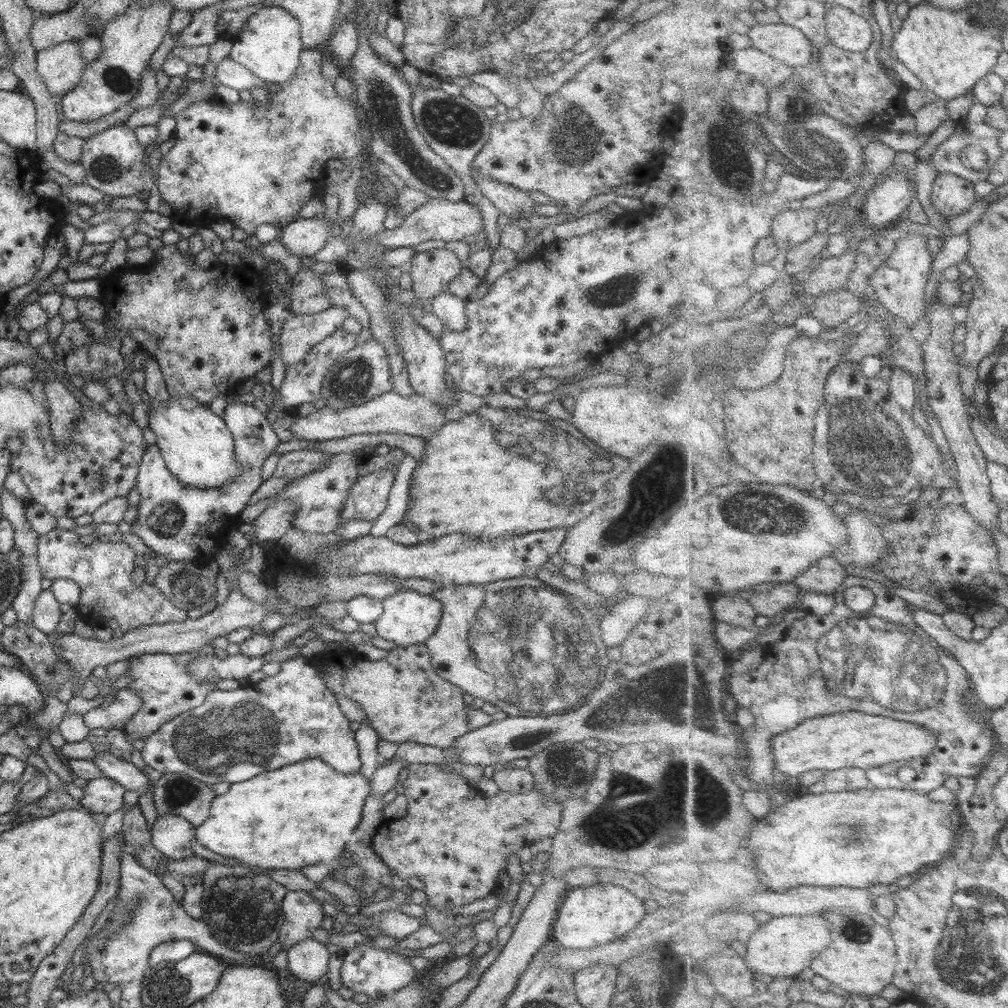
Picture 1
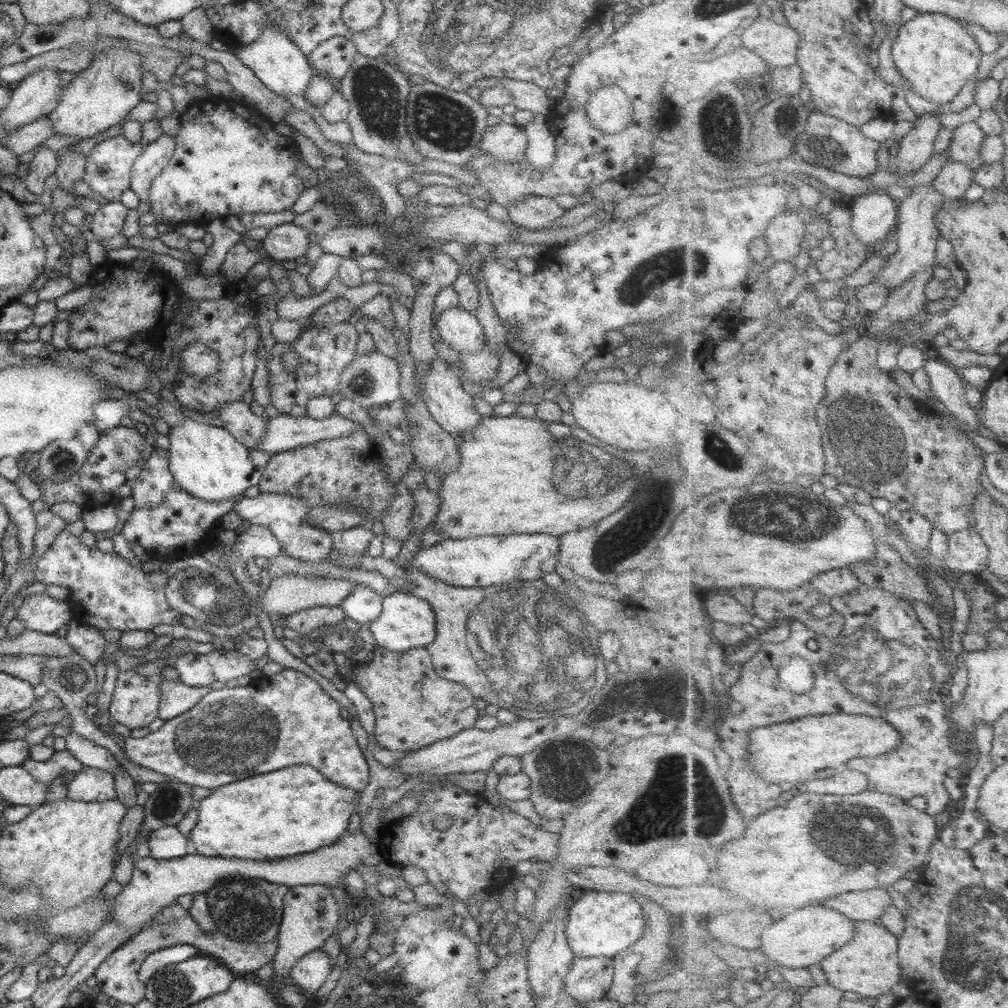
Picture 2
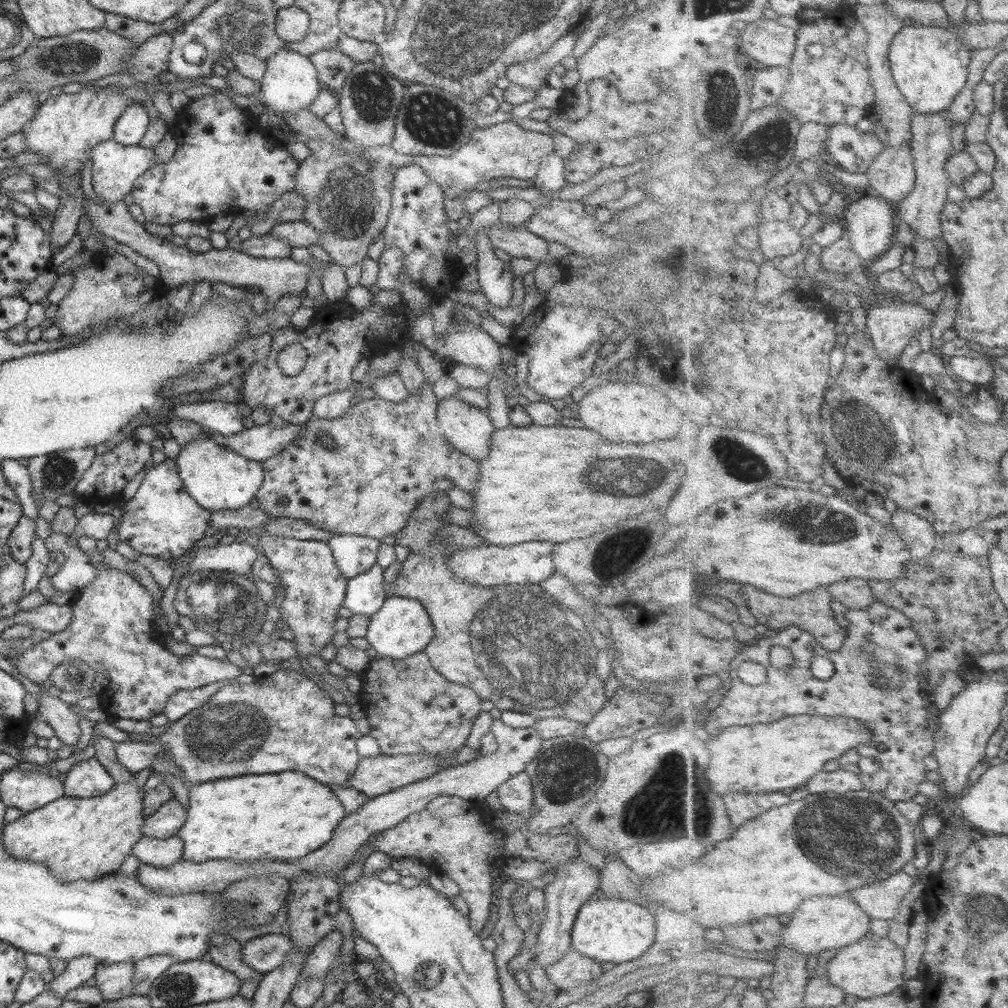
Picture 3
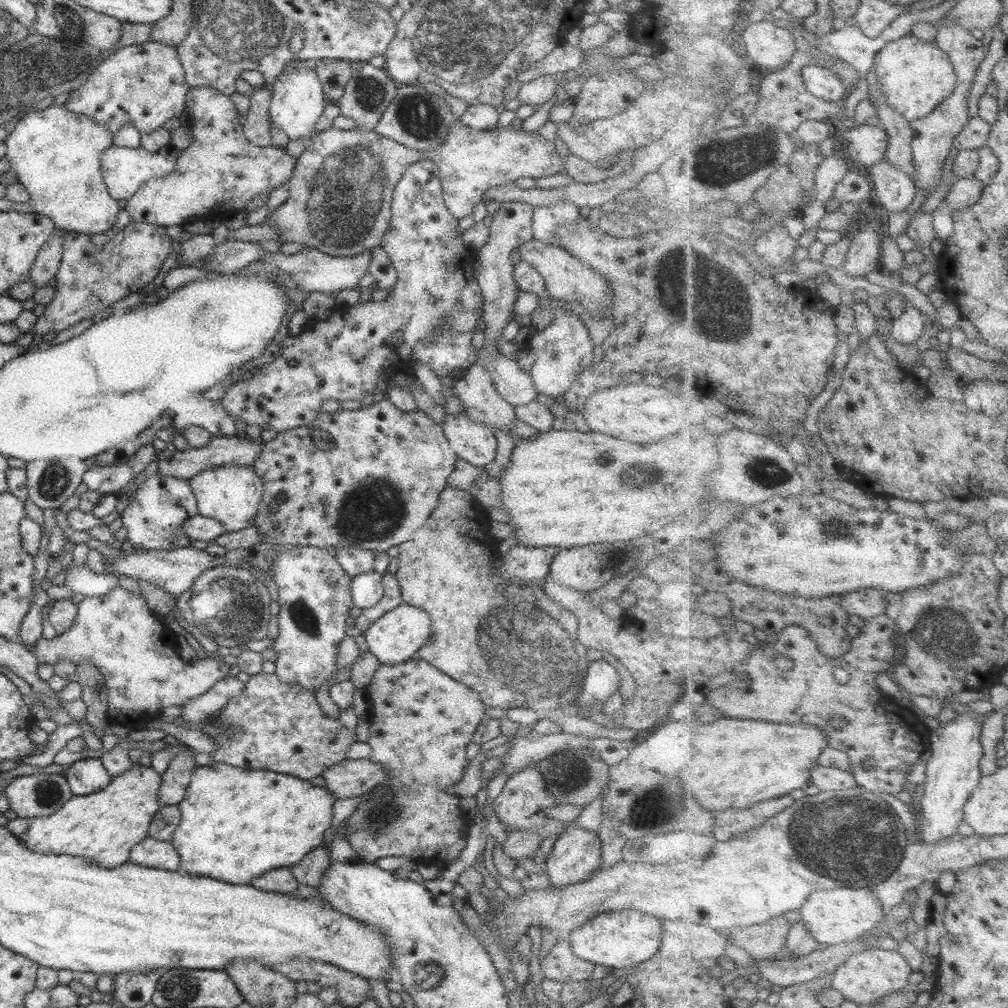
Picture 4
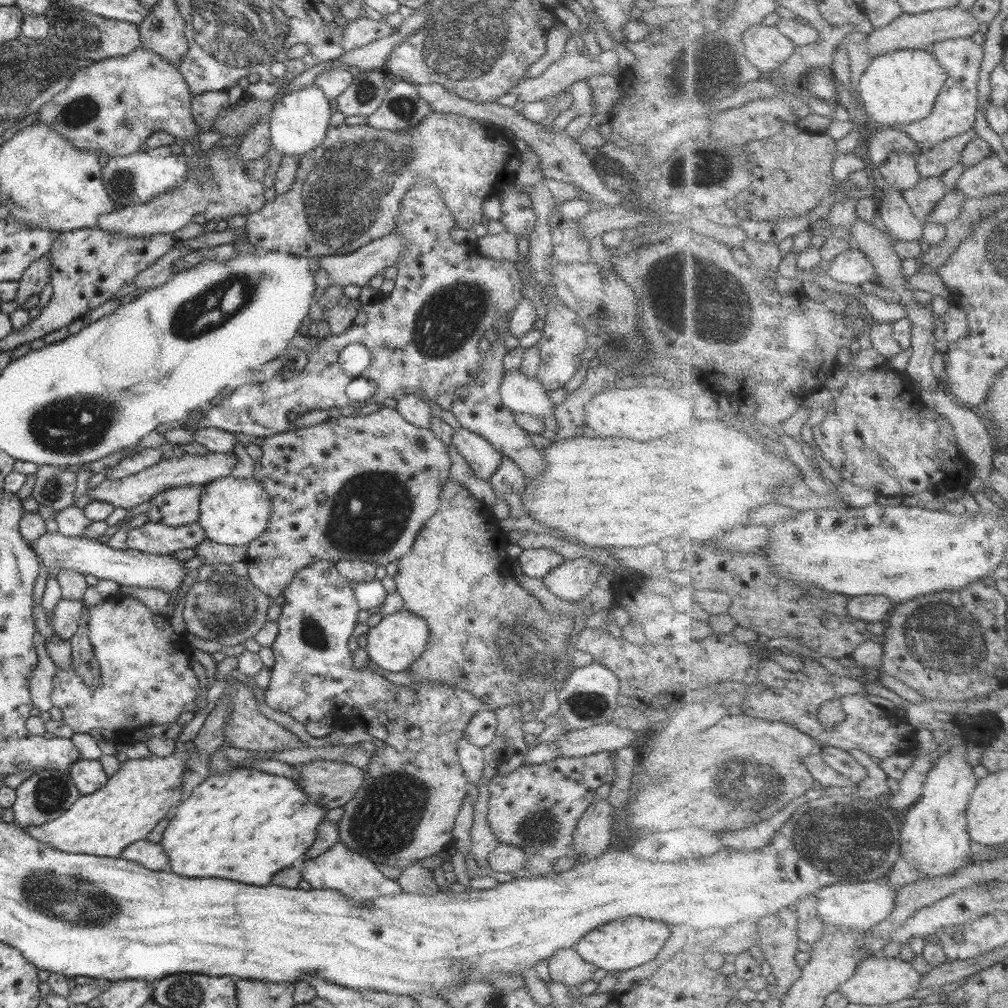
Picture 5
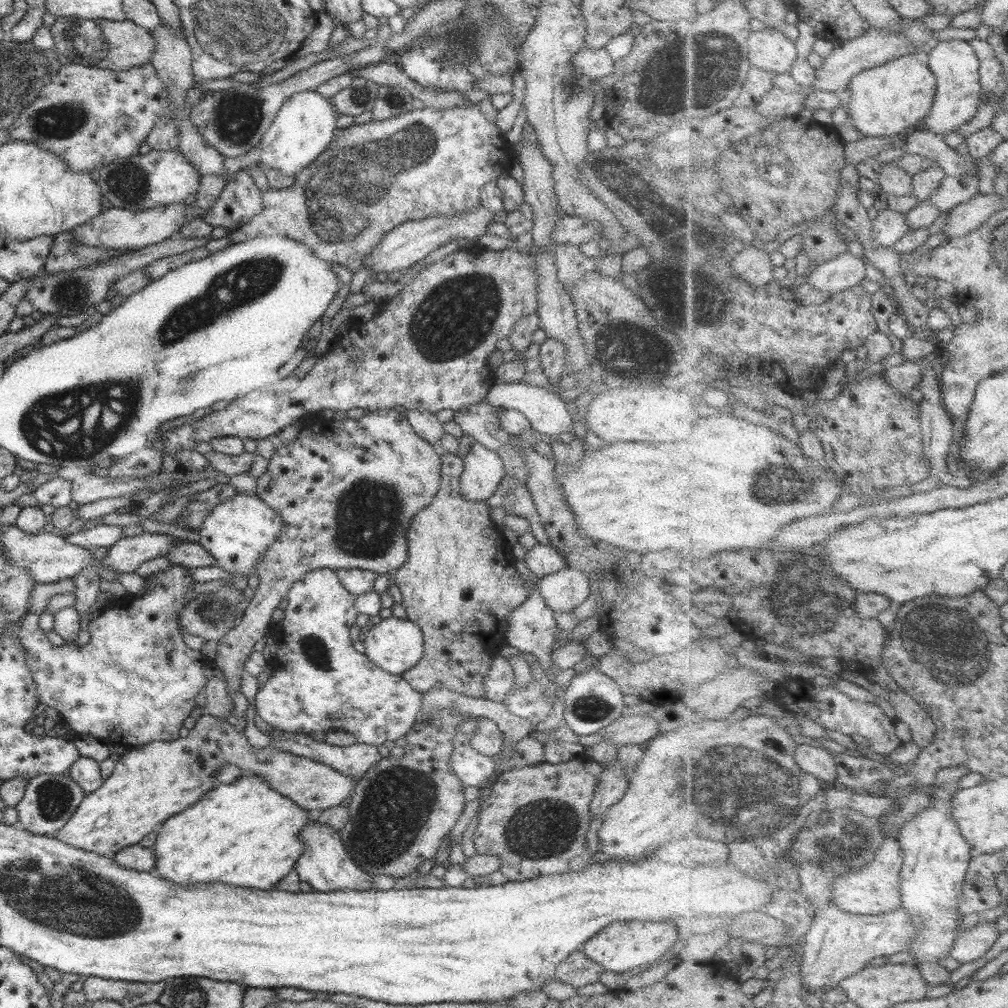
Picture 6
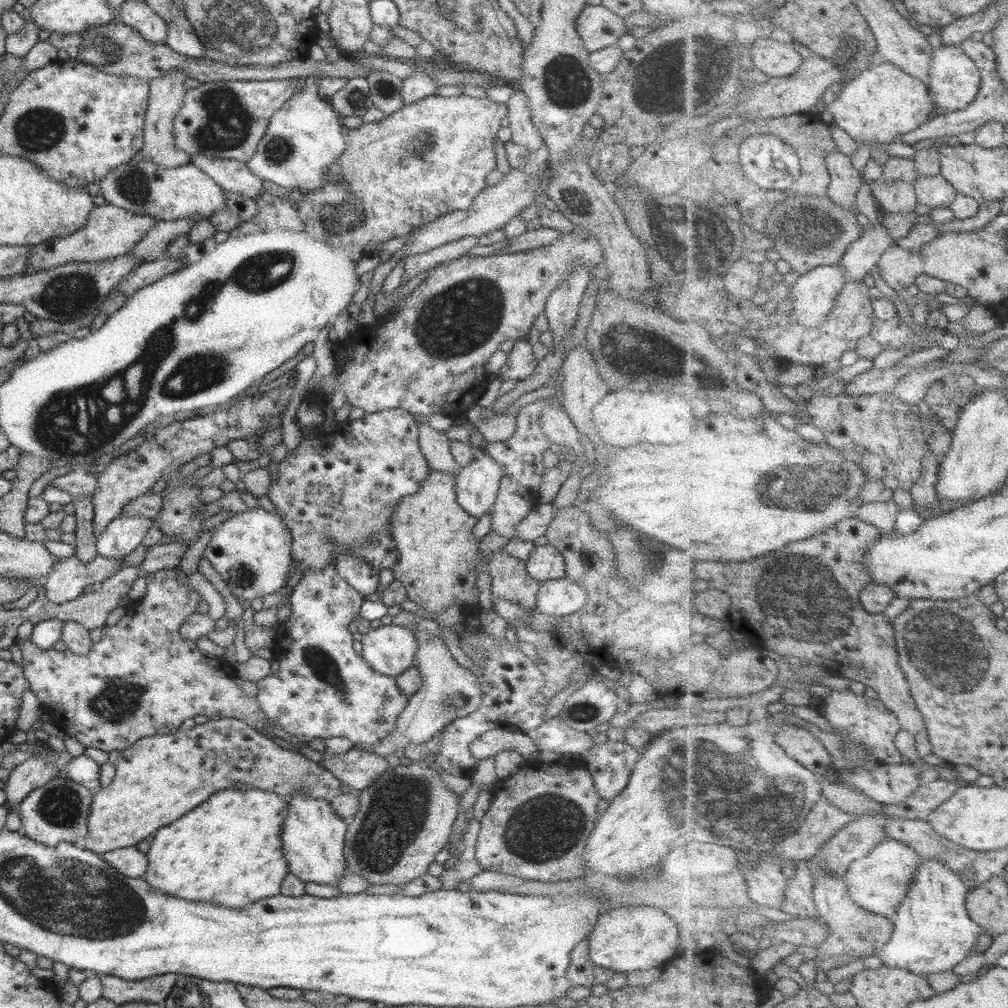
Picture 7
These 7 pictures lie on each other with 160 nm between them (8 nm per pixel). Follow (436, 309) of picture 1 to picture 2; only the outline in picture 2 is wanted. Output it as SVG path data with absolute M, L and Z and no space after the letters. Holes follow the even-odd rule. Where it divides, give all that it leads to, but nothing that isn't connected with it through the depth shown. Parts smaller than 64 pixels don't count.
M453 307L439 314L436 329L444 342L459 354L475 353L486 343L483 327L470 311Z

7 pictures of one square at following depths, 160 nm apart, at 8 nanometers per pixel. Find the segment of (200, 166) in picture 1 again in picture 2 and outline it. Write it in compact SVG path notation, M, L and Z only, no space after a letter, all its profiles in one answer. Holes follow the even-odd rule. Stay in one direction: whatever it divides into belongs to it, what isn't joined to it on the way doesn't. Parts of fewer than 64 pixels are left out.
M224 98L192 102L179 116L179 131L168 166L148 191L156 224L199 225L243 214L290 210L304 192L296 174L303 155L296 142L276 133L275 123L253 106Z

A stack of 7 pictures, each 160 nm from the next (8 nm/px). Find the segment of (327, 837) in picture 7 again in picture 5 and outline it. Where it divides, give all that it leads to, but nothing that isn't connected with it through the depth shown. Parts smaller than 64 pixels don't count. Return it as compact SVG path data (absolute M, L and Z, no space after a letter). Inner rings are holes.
M340 841L328 849L328 852L301 861L299 868L302 878L310 884L312 889L337 890L357 906L363 906L370 900L376 900L378 896L394 896L404 891L396 879L392 880L384 876L370 859L356 854Z

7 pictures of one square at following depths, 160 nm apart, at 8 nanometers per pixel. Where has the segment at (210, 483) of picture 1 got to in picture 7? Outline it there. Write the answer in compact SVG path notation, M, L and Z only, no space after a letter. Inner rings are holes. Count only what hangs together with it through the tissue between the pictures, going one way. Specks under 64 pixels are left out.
M254 507L234 513L216 525L203 556L218 571L234 596L252 601L264 594L274 594L286 585L290 578L292 541L290 529L280 515Z

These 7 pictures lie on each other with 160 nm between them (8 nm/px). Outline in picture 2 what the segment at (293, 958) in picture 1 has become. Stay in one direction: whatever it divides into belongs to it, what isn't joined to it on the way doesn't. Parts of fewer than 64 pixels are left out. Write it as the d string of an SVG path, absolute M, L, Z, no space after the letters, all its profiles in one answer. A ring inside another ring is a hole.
M322 948L312 949L292 966L289 972L290 982L300 991L311 992L314 996L314 993L326 982L331 969L331 958L328 953Z

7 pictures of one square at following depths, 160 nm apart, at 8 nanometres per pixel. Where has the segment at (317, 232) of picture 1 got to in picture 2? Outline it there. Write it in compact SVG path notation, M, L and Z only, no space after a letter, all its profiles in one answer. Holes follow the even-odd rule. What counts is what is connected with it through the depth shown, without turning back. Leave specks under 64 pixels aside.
M282 224L269 230L261 246L274 260L295 260L305 256L310 248L308 234L306 229L296 224Z

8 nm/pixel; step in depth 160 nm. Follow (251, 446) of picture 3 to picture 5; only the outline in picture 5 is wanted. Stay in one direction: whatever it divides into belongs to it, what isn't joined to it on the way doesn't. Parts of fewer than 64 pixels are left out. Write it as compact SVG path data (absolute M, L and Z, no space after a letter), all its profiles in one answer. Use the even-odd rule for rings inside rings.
M208 451L204 456L194 456L186 454L182 458L176 457L161 460L155 466L147 467L140 472L128 475L121 479L102 481L94 489L87 489L87 494L92 496L93 500L101 500L130 510L142 502L148 502L152 495L163 490L184 485L205 485L217 478L222 478L231 474L231 470L238 463L238 458L233 452L214 453Z

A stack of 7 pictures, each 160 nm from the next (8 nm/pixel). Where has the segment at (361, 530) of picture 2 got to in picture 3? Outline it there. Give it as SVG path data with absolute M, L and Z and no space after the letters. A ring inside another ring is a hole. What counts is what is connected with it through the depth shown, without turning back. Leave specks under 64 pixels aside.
M334 535L329 540L333 559L342 576L349 579L368 572L377 562L381 541L360 535Z

